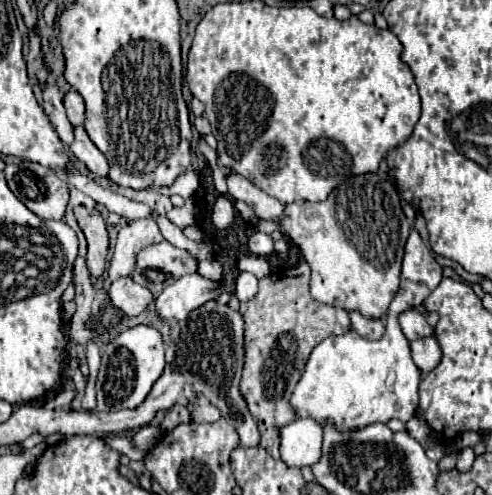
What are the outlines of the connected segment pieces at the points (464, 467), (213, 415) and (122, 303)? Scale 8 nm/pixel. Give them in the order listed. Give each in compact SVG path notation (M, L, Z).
M471 447L463 449L463 451L461 451L461 455L459 455L459 459L457 459L457 471L459 471L459 473L467 473L467 471L471 469L473 461L475 461L473 449L471 449Z
M200 396L196 404L189 405L188 409L192 421L196 423L213 423L222 418L219 409L211 405L203 396Z
M131 277L115 279L115 283L111 283L111 287L107 289L107 297L117 309L121 309L129 317L139 315L153 301L153 293L147 287L137 285Z

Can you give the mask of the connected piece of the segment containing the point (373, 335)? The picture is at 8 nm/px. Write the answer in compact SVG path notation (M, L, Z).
M351 311L349 313L351 317L351 329L357 331L361 337L367 337L367 339L379 339L385 331L385 325L381 319L371 319L371 317L365 317L361 315L359 311Z

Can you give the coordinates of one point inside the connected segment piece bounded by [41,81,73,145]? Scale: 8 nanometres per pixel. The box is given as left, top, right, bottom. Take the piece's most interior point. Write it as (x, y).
(52, 104)

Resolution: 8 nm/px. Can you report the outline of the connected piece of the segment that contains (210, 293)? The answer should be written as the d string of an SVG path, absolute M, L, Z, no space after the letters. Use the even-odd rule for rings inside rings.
M189 273L189 275L179 277L175 283L167 285L161 291L161 295L155 299L155 303L157 303L157 313L163 319L185 319L193 309L197 309L203 303L207 303L211 299L217 299L217 297L219 297L219 281L207 279L201 273Z

